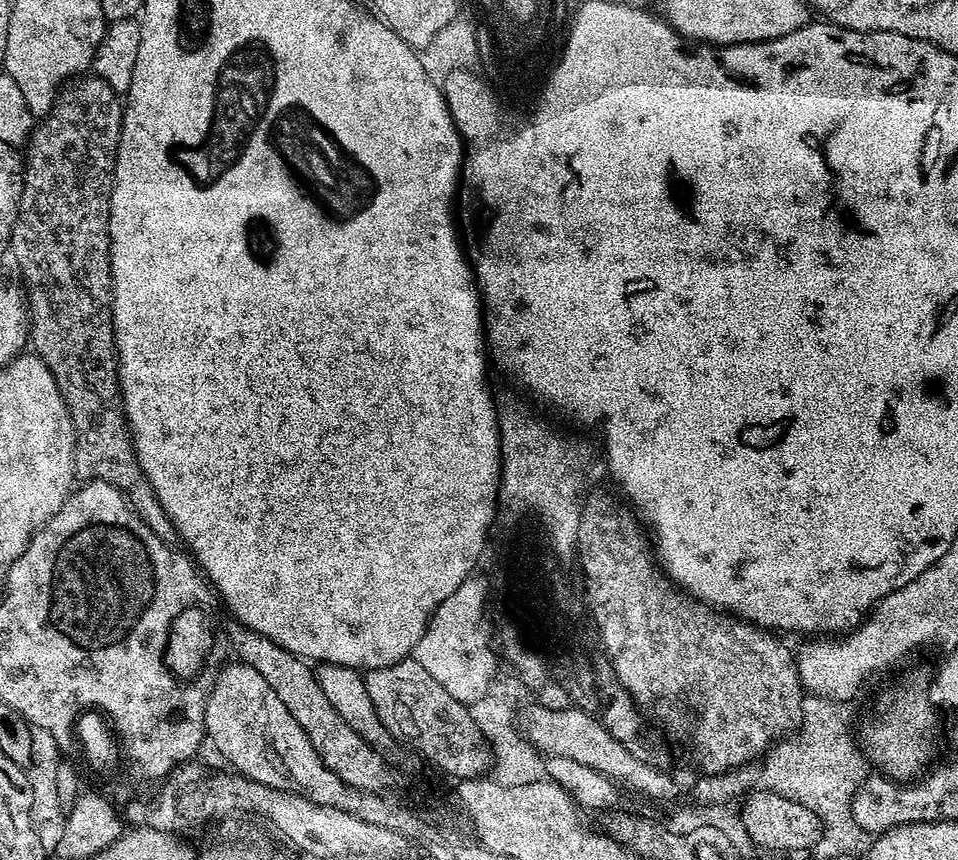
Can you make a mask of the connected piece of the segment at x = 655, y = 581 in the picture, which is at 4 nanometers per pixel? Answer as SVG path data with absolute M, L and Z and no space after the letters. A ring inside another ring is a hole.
M593 499L585 506L584 523L583 527L580 528L584 567L588 571L589 583L593 586L594 598L597 600L601 611L604 611L607 617L610 617L617 624L622 624L622 628L616 627L612 632L613 635L616 635L617 667L620 668L620 676L624 677L624 683L628 684L633 692L637 692L640 699L644 699L645 702L649 701L654 706L657 717L670 730L674 730L679 734L680 738L690 742L697 753L698 759L708 768L708 771L724 769L728 764L738 764L740 761L748 760L750 756L760 752L760 749L768 744L772 736L778 736L780 732L786 731L787 728L796 723L799 715L799 689L796 685L796 676L800 671L796 668L796 658L793 649L788 649L776 637L779 635L775 631L749 624L748 621L739 619L731 614L725 614L723 611L713 608L712 605L703 604L702 601L694 599L687 592L673 586L654 559L654 552L650 547L650 540L646 535L645 529L631 515L629 516L623 516L608 500L594 501ZM724 684L752 684L752 688L724 688Z

